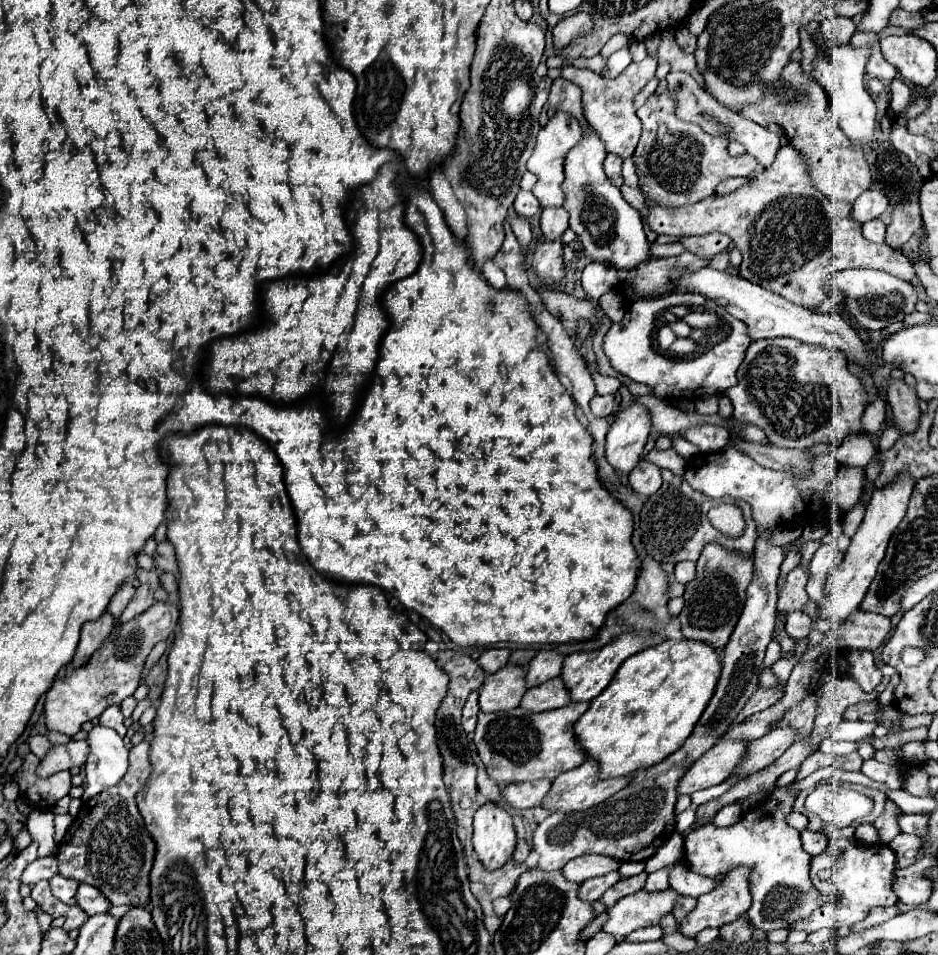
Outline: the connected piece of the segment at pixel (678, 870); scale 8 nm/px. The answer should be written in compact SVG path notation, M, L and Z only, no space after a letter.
M674 866L672 868L672 876L670 876L670 886L678 888L678 892L682 896L698 898L704 892L710 892L716 886L716 880L700 876L700 874L694 874L690 870L684 870L682 866Z

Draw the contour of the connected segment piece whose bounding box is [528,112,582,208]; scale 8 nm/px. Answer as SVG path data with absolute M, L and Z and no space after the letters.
M556 112L546 126L540 128L536 136L536 148L528 160L528 170L538 176L536 186L532 188L532 194L540 200L542 208L558 208L564 204L564 192L562 192L562 182L564 182L564 158L582 140L582 128L580 122L568 114L568 112Z

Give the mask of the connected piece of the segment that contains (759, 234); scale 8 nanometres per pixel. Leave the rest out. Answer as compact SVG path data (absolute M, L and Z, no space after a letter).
M790 144L782 146L774 164L764 168L746 186L726 196L708 196L708 200L700 204L684 208L646 208L640 188L622 184L620 192L636 210L648 212L648 226L656 234L704 236L720 232L730 236L744 256L740 266L742 278L810 310L818 308L828 298L828 280L840 270L870 268L884 270L904 280L914 278L914 268L900 250L874 244L862 236L860 224L854 224L850 216L850 202L828 200L816 190L808 160L796 152L796 148L790 148Z

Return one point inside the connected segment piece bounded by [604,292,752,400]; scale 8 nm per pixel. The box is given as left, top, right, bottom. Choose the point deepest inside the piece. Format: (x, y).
(627, 344)

